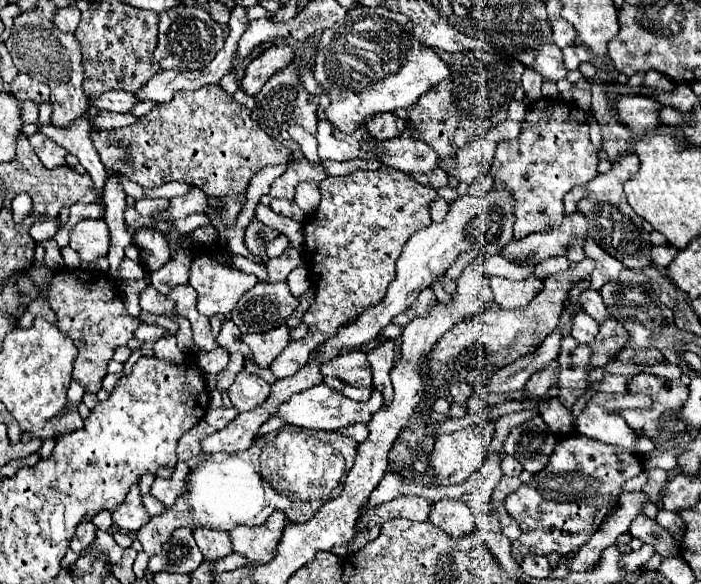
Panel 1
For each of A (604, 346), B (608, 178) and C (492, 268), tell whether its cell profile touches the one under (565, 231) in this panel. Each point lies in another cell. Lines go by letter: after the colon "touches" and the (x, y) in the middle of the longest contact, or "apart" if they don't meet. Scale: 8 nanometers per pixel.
A: apart
B: touches (585, 220)
C: touches (512, 260)

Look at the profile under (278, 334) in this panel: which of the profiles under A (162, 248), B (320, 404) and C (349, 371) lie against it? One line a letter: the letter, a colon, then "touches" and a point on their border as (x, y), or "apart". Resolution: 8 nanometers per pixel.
A: apart
B: apart
C: apart

